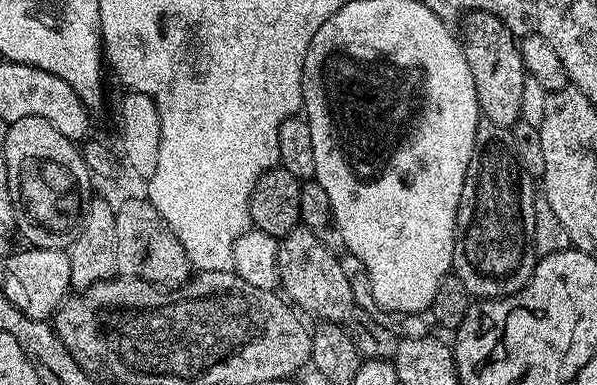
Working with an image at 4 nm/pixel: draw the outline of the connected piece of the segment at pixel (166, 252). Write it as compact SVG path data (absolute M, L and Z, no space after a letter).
M147 197L128 198L121 206L117 205L115 211L114 229L118 235L118 271L123 277L141 278L152 282L158 288L175 288L188 281L194 267L186 256L186 248L182 248L178 236L174 236L164 217L152 207Z

